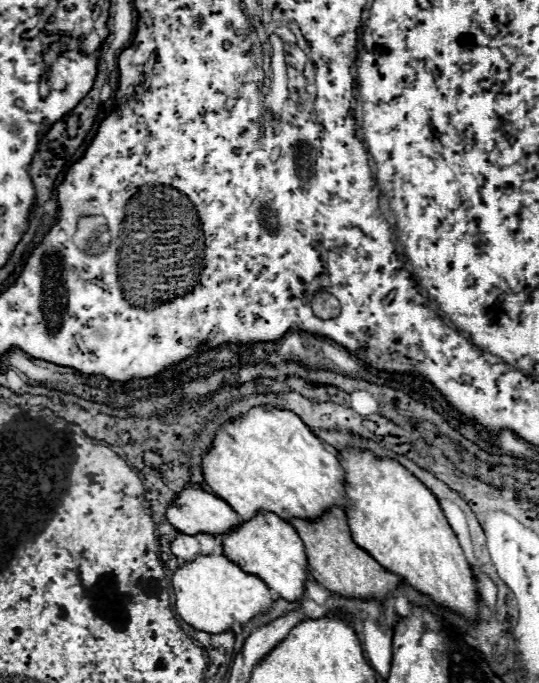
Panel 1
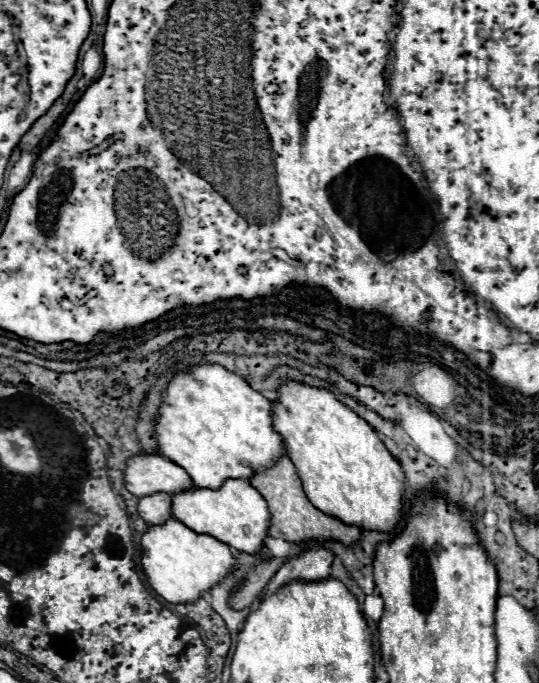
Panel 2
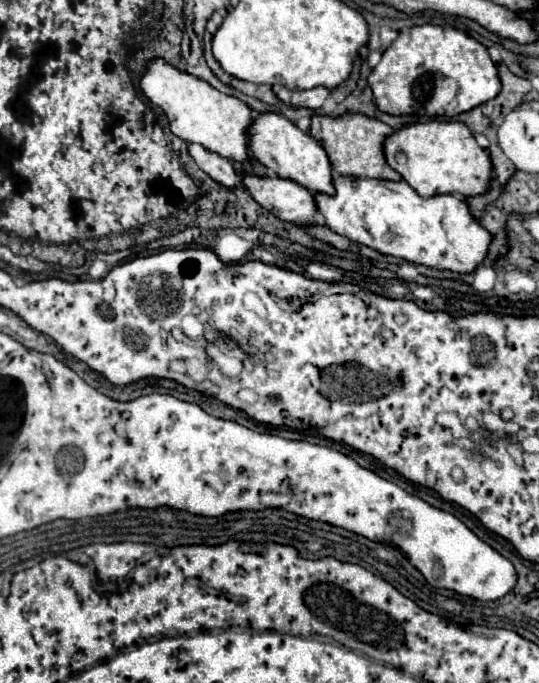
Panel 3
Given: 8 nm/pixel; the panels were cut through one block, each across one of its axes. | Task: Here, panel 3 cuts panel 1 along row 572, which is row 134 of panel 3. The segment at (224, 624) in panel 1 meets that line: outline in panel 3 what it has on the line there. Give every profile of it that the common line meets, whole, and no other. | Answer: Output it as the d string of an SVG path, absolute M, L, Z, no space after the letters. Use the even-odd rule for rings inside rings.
M164 60L148 62L148 70L140 80L140 88L152 104L160 106L166 112L170 120L170 130L180 140L198 142L206 150L216 152L218 156L228 160L236 162L250 160L246 130L252 124L252 110L242 100L214 90L208 82L192 74L180 72L178 68L164 64Z

